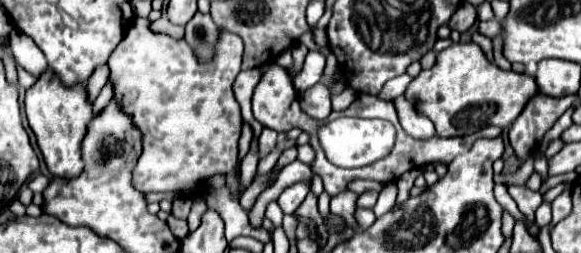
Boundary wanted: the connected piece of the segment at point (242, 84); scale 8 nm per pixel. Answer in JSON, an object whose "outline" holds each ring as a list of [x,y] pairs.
{"outline":[[[257,68],[246,70],[246,72],[240,72],[236,82],[234,82],[234,94],[236,94],[236,100],[242,108],[242,118],[244,122],[248,122],[252,126],[253,135],[258,137],[262,131],[262,125],[258,124],[254,118],[252,118],[252,108],[250,108],[250,100],[252,100],[252,92],[256,88],[256,84],[260,82],[262,74]]]}

